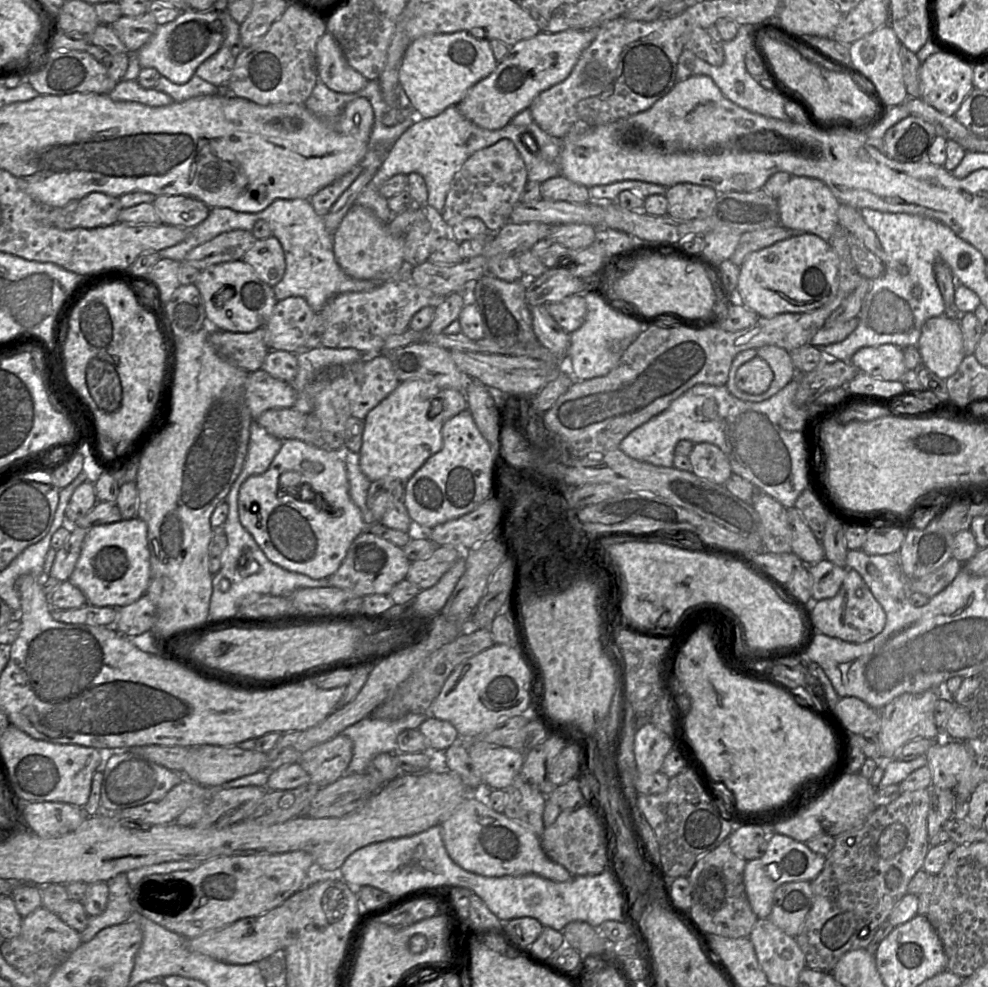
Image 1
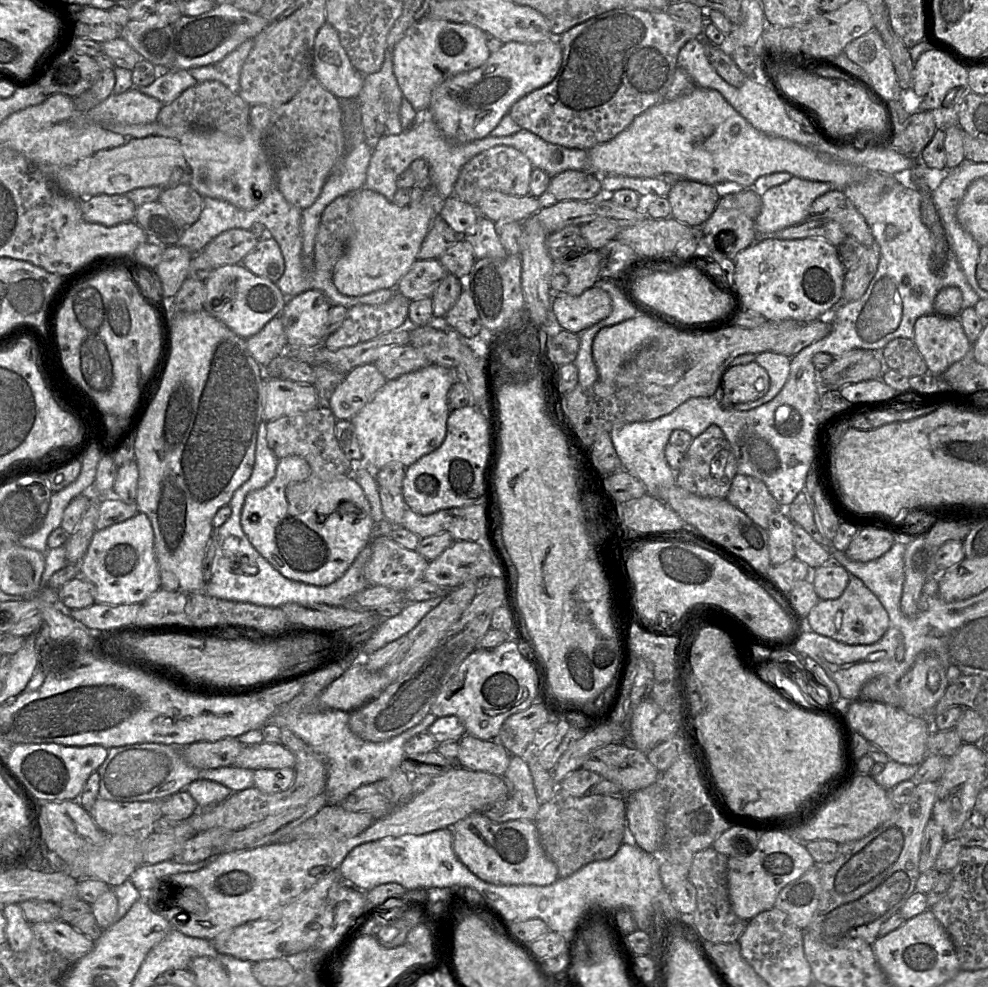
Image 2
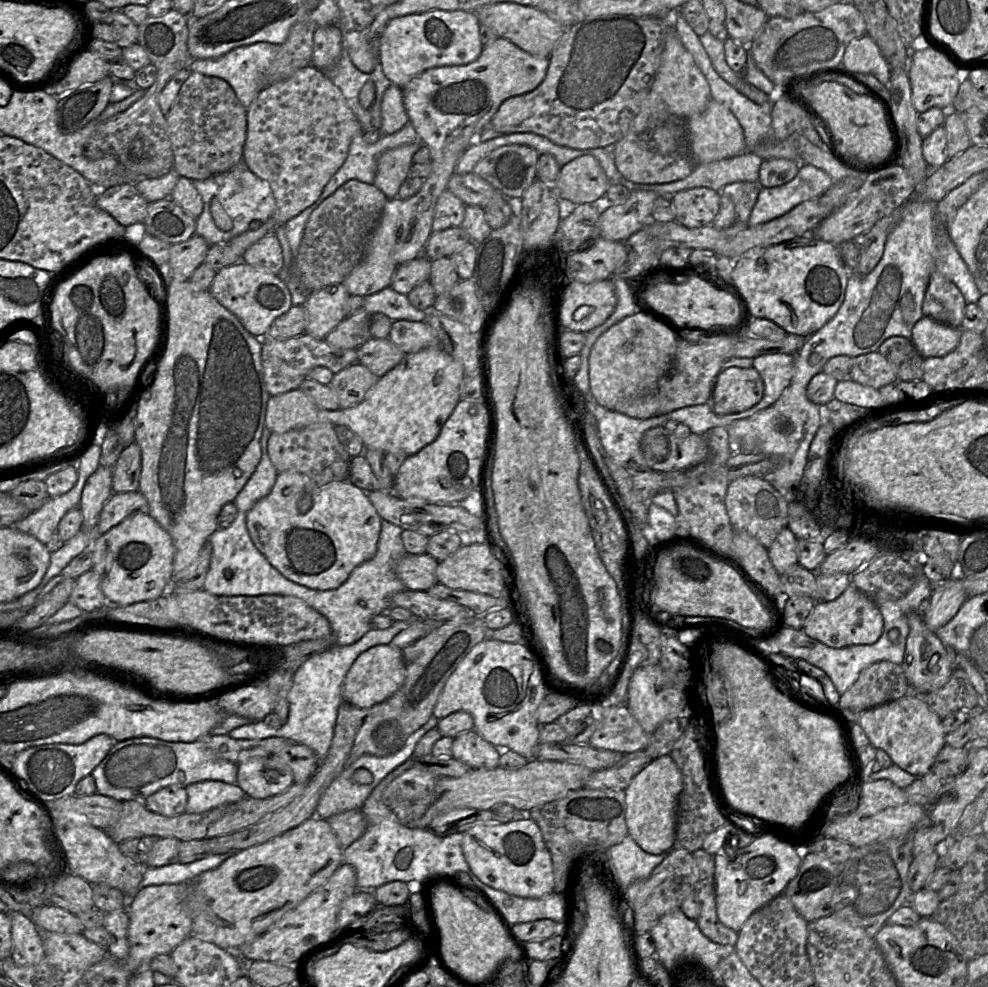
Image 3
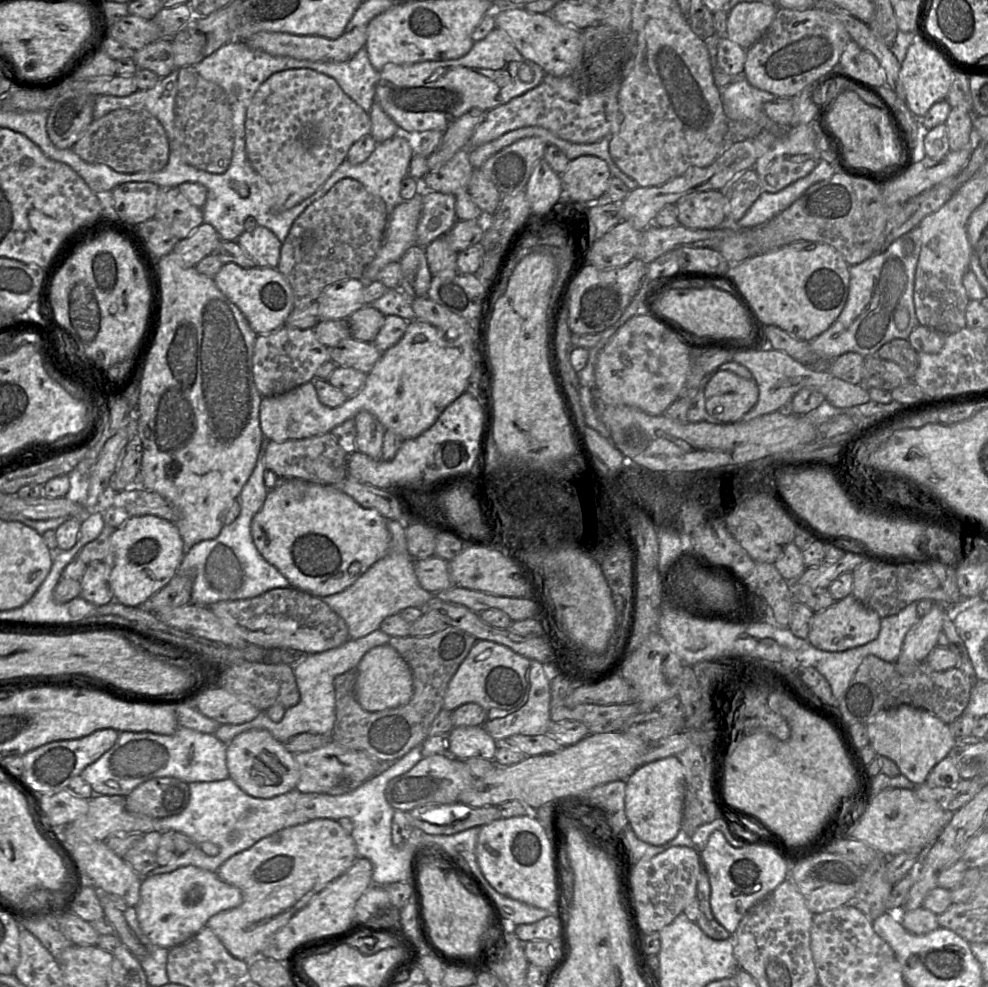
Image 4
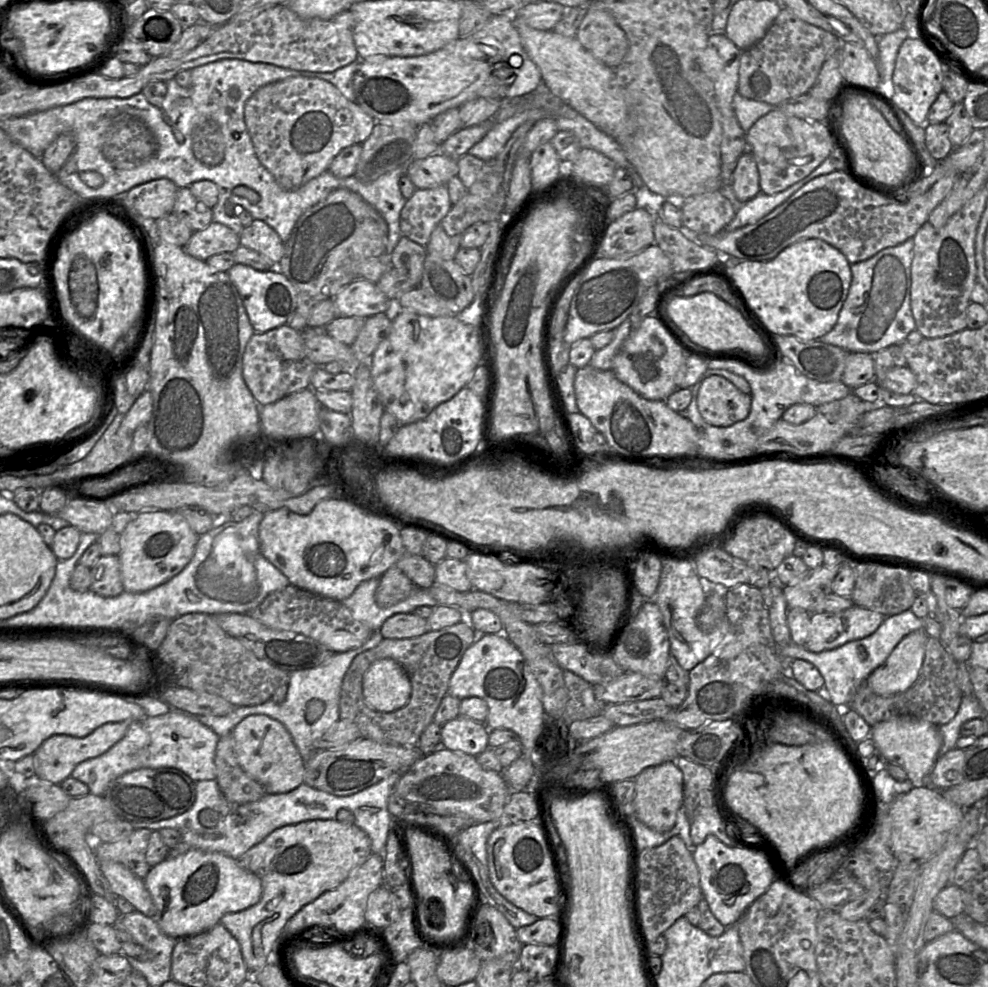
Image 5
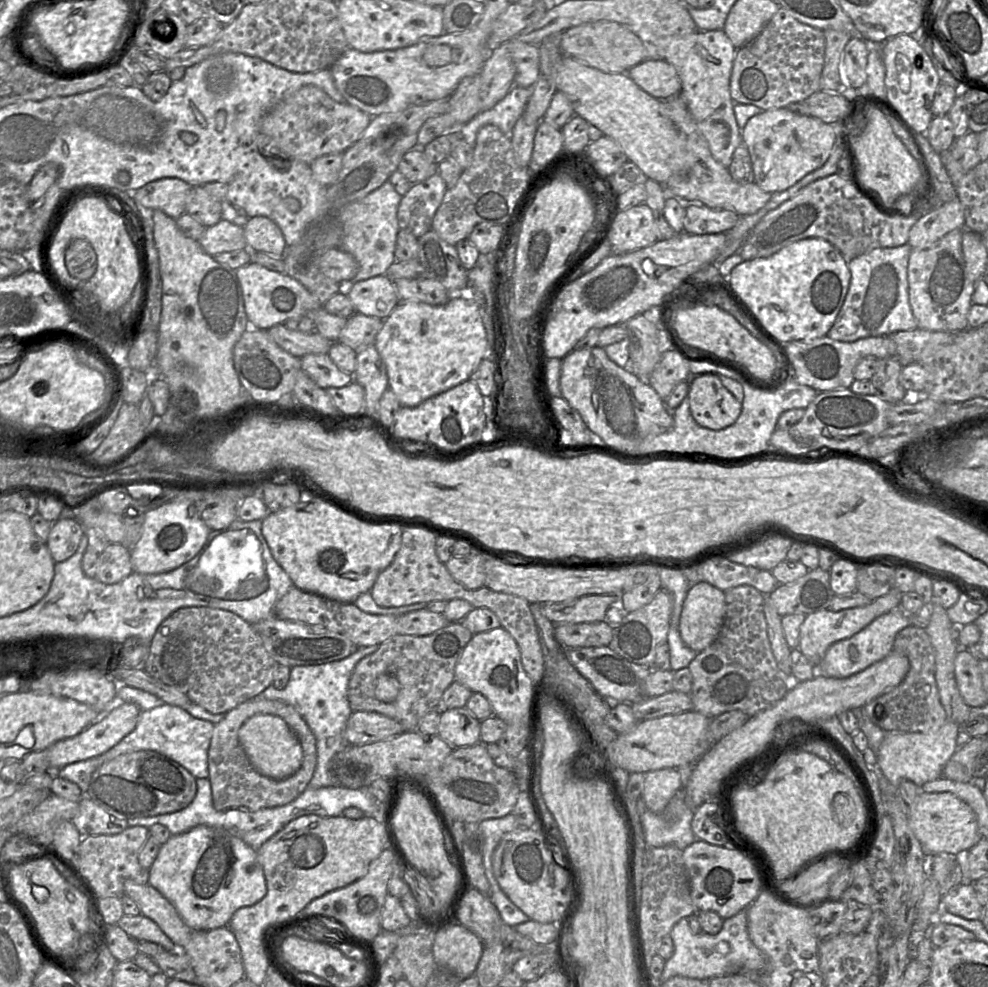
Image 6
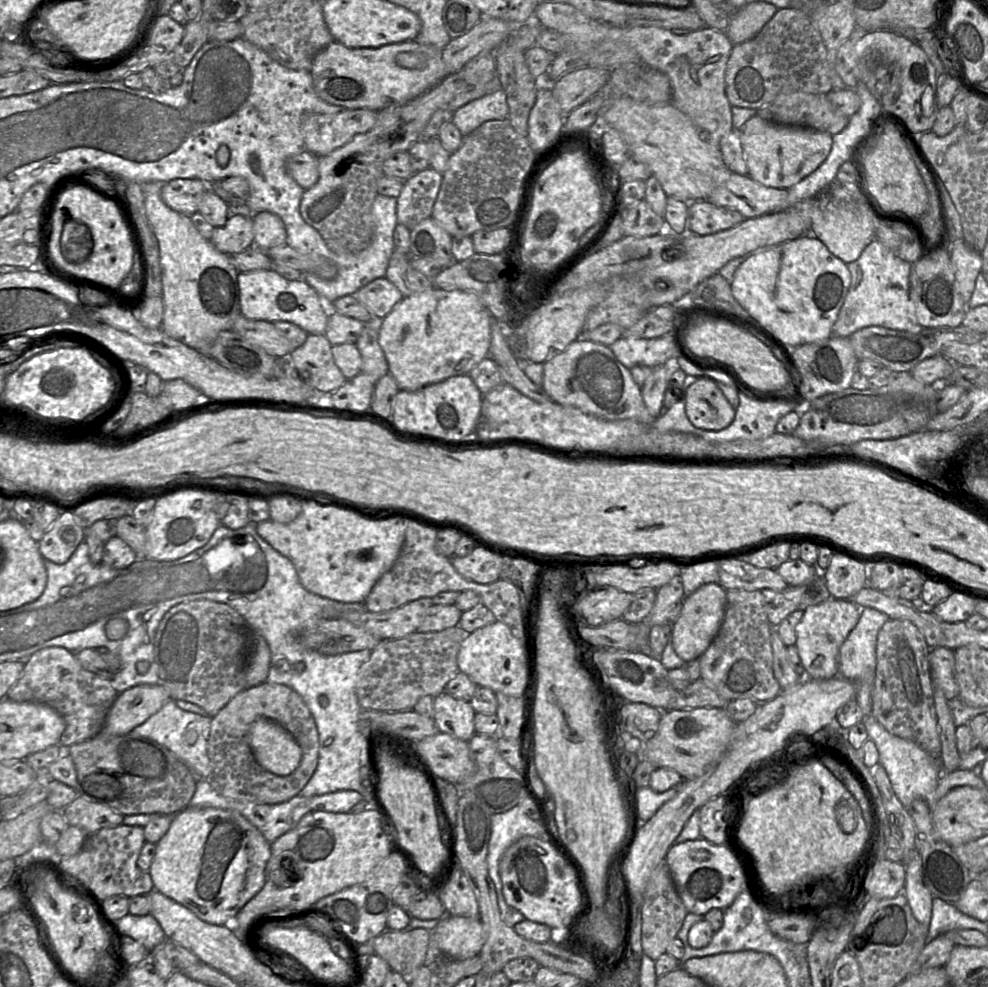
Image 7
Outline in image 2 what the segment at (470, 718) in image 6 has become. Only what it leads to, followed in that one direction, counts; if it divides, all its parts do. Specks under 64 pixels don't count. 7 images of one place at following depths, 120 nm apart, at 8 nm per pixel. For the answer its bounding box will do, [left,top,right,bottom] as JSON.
[457,734,511,777]

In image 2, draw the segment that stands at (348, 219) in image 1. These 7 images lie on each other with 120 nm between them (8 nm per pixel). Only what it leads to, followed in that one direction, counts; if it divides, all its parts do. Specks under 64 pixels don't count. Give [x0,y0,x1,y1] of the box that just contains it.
[333,181,445,296]

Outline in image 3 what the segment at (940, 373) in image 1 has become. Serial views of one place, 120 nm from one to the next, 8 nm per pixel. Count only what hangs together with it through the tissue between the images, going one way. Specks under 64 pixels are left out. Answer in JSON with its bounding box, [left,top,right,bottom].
[911,316,962,358]

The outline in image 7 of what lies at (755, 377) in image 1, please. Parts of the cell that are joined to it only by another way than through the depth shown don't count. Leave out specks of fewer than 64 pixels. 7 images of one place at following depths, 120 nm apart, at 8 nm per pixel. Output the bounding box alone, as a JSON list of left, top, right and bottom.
[685,377,735,431]

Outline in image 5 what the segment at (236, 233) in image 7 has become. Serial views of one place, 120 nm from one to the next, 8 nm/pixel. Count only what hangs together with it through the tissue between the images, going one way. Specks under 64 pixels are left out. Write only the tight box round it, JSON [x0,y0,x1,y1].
[182,221,240,261]

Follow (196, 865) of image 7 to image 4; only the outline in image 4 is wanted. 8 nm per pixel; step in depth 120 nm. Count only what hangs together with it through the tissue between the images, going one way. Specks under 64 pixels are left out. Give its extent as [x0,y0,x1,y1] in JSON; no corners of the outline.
[135,866,243,949]

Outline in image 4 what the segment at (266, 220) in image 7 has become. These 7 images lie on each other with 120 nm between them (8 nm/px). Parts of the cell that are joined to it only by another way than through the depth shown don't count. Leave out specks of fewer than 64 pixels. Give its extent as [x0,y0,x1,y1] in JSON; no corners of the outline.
[237,225,282,268]

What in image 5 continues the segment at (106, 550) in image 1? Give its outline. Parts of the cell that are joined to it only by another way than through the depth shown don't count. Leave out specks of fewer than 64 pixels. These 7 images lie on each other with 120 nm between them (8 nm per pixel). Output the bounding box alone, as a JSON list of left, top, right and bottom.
[118,511,198,593]

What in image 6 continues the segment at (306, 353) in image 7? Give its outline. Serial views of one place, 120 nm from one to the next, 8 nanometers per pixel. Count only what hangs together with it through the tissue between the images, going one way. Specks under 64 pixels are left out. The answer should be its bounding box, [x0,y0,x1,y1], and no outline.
[300,354,354,388]

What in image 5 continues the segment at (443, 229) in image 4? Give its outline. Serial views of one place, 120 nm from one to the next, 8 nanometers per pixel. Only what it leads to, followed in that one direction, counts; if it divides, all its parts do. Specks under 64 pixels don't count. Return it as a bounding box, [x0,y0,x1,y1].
[400,185,451,247]

